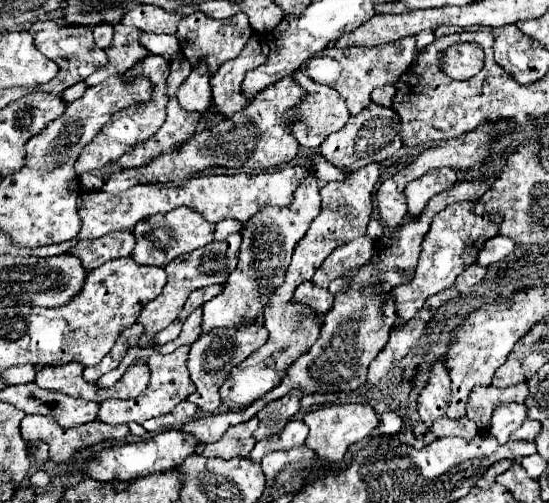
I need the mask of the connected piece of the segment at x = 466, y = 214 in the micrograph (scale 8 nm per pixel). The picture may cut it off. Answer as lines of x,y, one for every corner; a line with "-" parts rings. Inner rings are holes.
475,201
453,203
441,213
437,213
437,217
433,217
431,229
423,241
423,249
421,249
421,257
419,257
419,265
417,265
413,281
399,285
397,289
391,291
391,295
395,295
397,299
397,317
399,317
397,325
407,323
411,317
415,317
415,313
423,307
427,297
451,287
457,275
477,261
477,253
481,251
483,243
499,233
499,225
503,217
475,215
473,207
475,207

